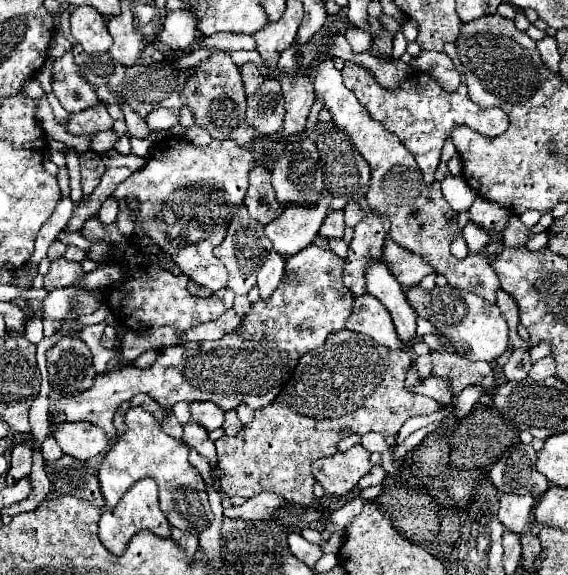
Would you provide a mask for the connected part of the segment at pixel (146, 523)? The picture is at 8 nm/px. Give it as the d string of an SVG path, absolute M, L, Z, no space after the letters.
M141 479L137 481L125 495L123 499L117 503L117 507L107 509L101 519L99 519L99 539L101 543L107 547L107 551L111 551L113 555L121 555L129 543L129 539L143 531L149 529L151 533L159 535L159 537L171 537L171 525L165 519L163 511L159 511L159 499L157 499L157 485L153 479Z

